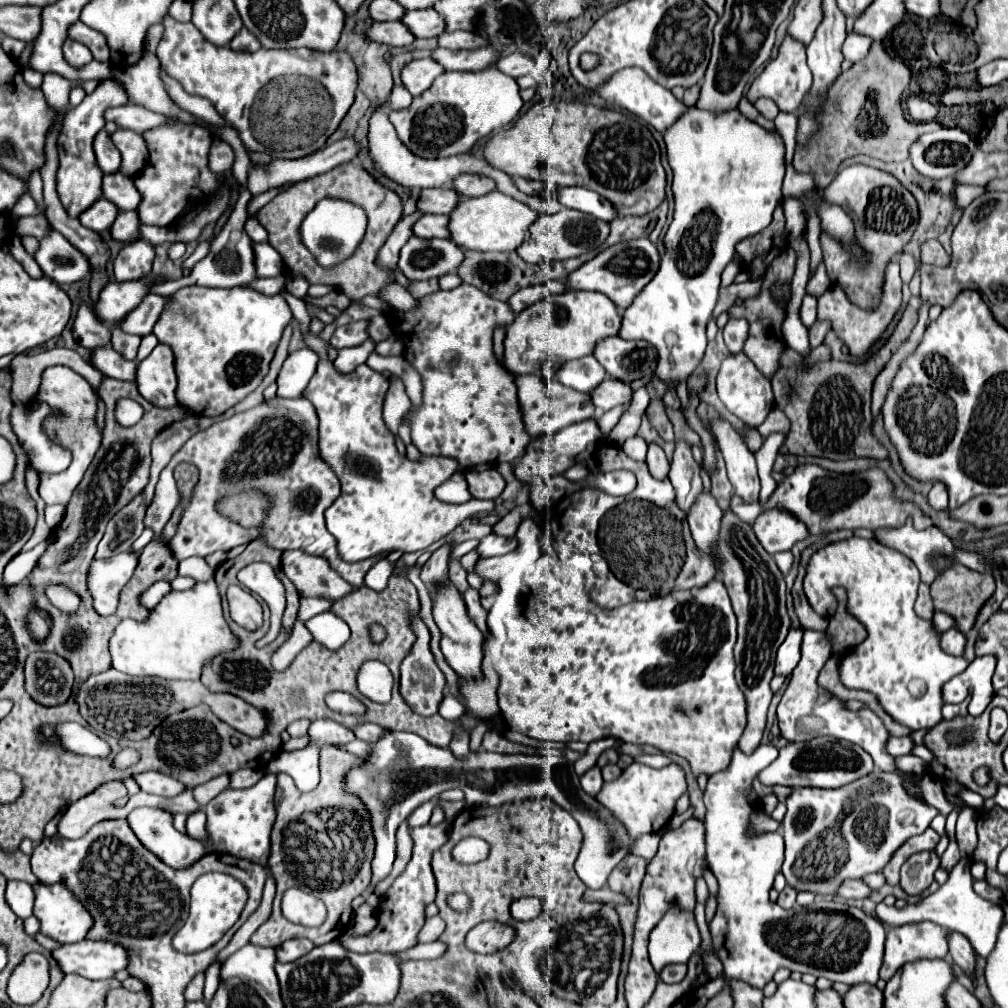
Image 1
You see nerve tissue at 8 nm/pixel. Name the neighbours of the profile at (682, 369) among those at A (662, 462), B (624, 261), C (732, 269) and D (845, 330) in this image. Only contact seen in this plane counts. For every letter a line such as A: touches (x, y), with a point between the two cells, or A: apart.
A: apart
B: touches (645, 286)
C: touches (722, 272)
D: apart

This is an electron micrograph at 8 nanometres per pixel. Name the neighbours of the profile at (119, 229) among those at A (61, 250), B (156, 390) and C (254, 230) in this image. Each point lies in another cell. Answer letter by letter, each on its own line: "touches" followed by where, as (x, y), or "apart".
A: apart
B: apart
C: apart

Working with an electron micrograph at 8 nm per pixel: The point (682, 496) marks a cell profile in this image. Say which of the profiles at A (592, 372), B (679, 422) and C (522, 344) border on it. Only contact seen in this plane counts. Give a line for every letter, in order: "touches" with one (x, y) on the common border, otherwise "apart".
A: apart
B: touches (684, 441)
C: apart

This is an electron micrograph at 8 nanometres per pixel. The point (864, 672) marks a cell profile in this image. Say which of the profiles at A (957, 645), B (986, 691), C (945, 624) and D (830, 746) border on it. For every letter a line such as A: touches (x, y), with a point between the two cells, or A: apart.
A: touches (946, 651)
B: touches (949, 680)
C: touches (935, 626)
D: apart

